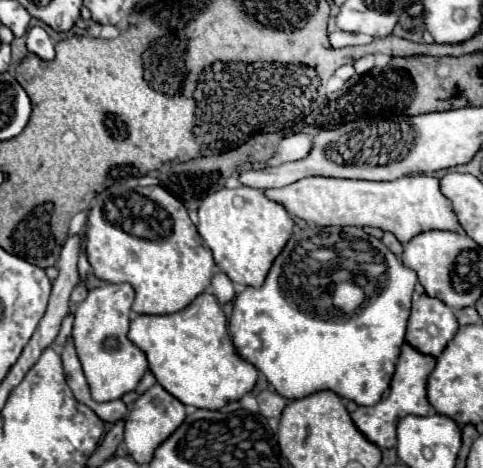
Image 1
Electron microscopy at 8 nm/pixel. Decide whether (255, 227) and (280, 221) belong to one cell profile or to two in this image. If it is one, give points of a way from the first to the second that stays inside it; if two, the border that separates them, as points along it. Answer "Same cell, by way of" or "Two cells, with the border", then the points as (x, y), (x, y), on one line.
Same cell, by way of (268, 222)

